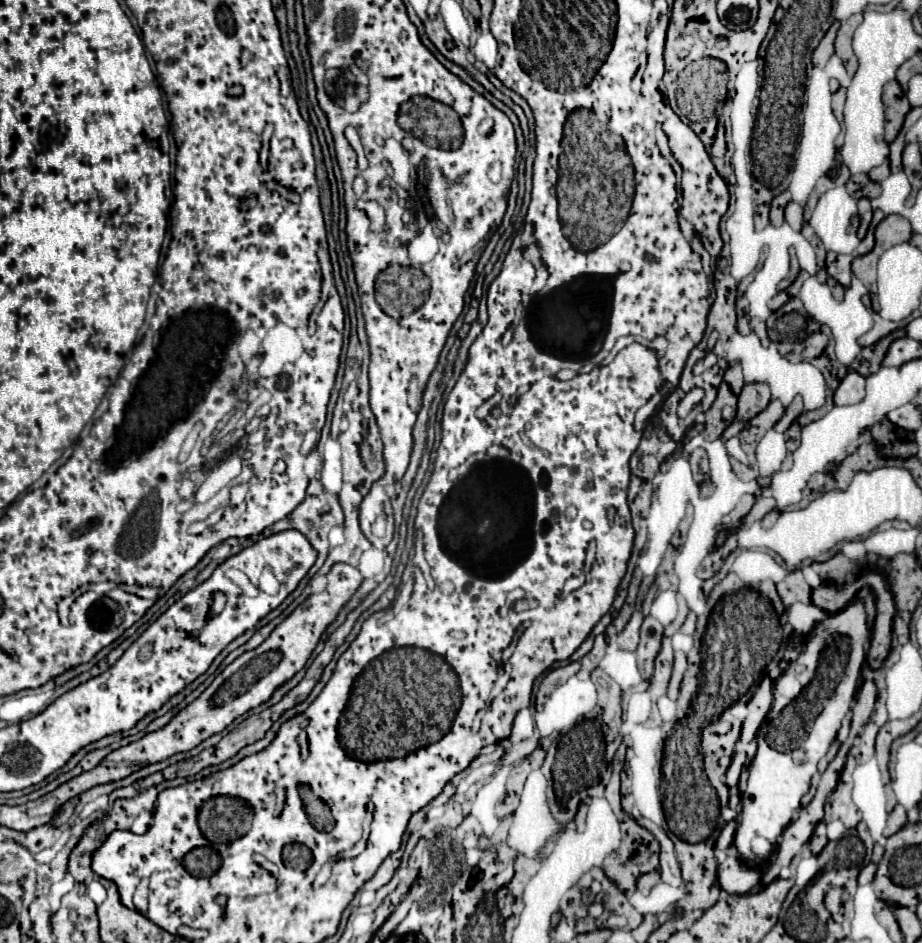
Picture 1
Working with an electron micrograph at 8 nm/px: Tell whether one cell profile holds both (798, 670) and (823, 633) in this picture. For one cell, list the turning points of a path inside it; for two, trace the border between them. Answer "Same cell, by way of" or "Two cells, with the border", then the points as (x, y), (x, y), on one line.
Same cell, by way of (812, 653)

